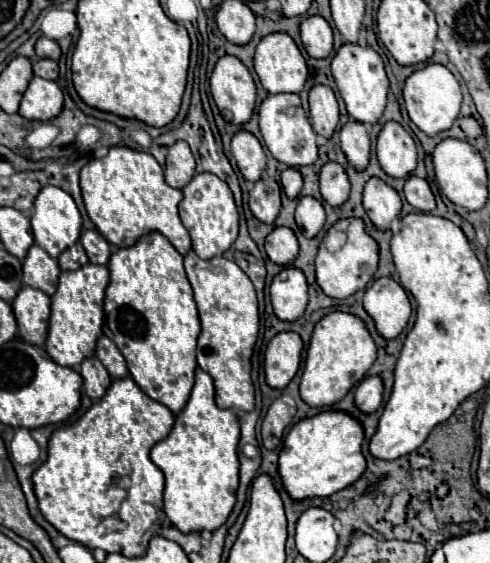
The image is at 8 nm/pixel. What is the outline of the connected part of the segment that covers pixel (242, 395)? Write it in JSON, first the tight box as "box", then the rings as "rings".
{"box":[185,251,259,411],"rings":[[[193,251],[185,257],[185,273],[193,287],[193,299],[199,309],[201,333],[197,339],[197,365],[215,381],[215,403],[221,409],[251,411],[255,391],[251,383],[251,355],[259,335],[259,307],[253,283],[229,259],[199,259]]]}

